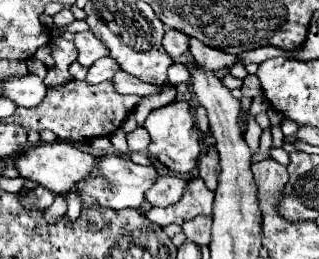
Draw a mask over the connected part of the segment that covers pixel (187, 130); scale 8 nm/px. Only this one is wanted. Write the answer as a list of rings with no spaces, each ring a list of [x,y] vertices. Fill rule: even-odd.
[[[177,100],[165,108],[153,110],[147,116],[143,128],[147,128],[149,138],[151,138],[151,144],[147,148],[151,158],[159,160],[163,166],[167,166],[171,172],[179,176],[189,174],[197,166],[199,154],[201,154],[201,136],[199,136],[199,130],[195,130],[191,106],[185,100]]]

